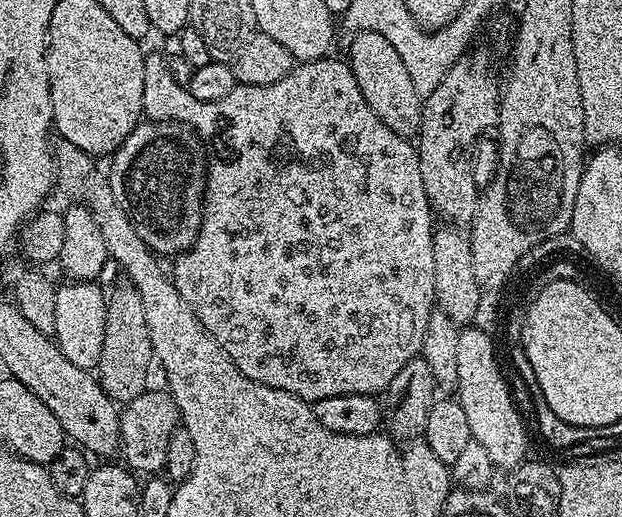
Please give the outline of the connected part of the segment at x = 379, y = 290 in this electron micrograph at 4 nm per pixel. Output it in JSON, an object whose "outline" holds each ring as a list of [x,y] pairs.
{"outline":[[[148,52],[143,59],[143,66],[145,67],[145,87],[141,91],[143,117],[148,121],[175,121],[179,125],[186,125],[187,128],[195,132],[200,141],[205,143],[211,156],[207,163],[203,222],[199,228],[199,234],[186,253],[180,253],[174,258],[175,273],[173,272],[173,280],[177,291],[181,295],[181,299],[185,299],[185,303],[191,308],[193,315],[197,315],[197,319],[205,327],[205,331],[209,331],[209,335],[213,335],[213,339],[217,339],[217,343],[227,352],[229,359],[233,359],[235,366],[245,376],[262,385],[268,385],[281,391],[289,391],[308,403],[313,403],[317,399],[329,399],[329,395],[382,394],[393,383],[393,375],[397,375],[397,371],[401,371],[401,367],[405,367],[405,363],[409,363],[409,359],[420,356],[423,340],[425,339],[425,327],[429,323],[429,315],[436,304],[435,276],[433,275],[433,243],[431,241],[433,232],[431,217],[433,218],[433,210],[429,199],[425,195],[425,183],[421,183],[419,150],[408,138],[389,131],[389,127],[385,127],[385,123],[381,123],[381,119],[377,119],[377,115],[373,115],[369,103],[365,103],[365,95],[361,95],[361,87],[357,87],[357,79],[353,79],[353,71],[350,64],[346,60],[331,60],[304,61],[296,64],[291,73],[285,75],[285,79],[281,79],[277,83],[269,83],[268,85],[236,84],[235,89],[229,91],[229,95],[225,95],[225,99],[217,99],[213,103],[201,103],[201,99],[193,99],[193,95],[187,90],[186,85],[177,83],[177,79],[173,79],[171,67],[166,56],[163,58],[159,53]]]}

